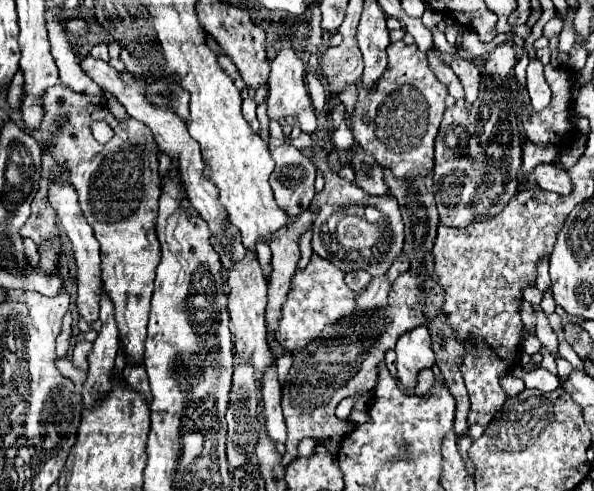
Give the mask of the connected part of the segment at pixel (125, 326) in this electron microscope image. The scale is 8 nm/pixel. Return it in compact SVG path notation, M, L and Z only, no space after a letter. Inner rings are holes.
M61 84L53 86L47 90L43 98L47 106L47 114L43 120L43 128L35 136L35 140L45 146L49 142L51 154L61 160L67 170L69 170L69 182L75 186L79 194L79 204L83 210L83 216L91 224L95 238L101 244L101 270L103 270L103 290L111 298L115 306L115 322L119 328L119 340L123 344L123 354L127 358L127 364L141 364L143 362L143 352L145 352L145 338L147 338L147 318L149 318L149 302L153 294L153 274L161 258L161 248L157 240L157 210L159 210L159 196L161 196L161 178L159 178L159 162L157 154L159 148L155 146L155 138L143 122L127 118L125 122L117 120L109 110L99 110L107 106L107 100L103 96L87 96L87 94L77 94ZM59 112L67 112L71 122L69 130L61 130L53 124L59 118ZM95 120L107 120L111 128L115 130L115 136L107 144L99 144L93 134L91 134L91 122Z

